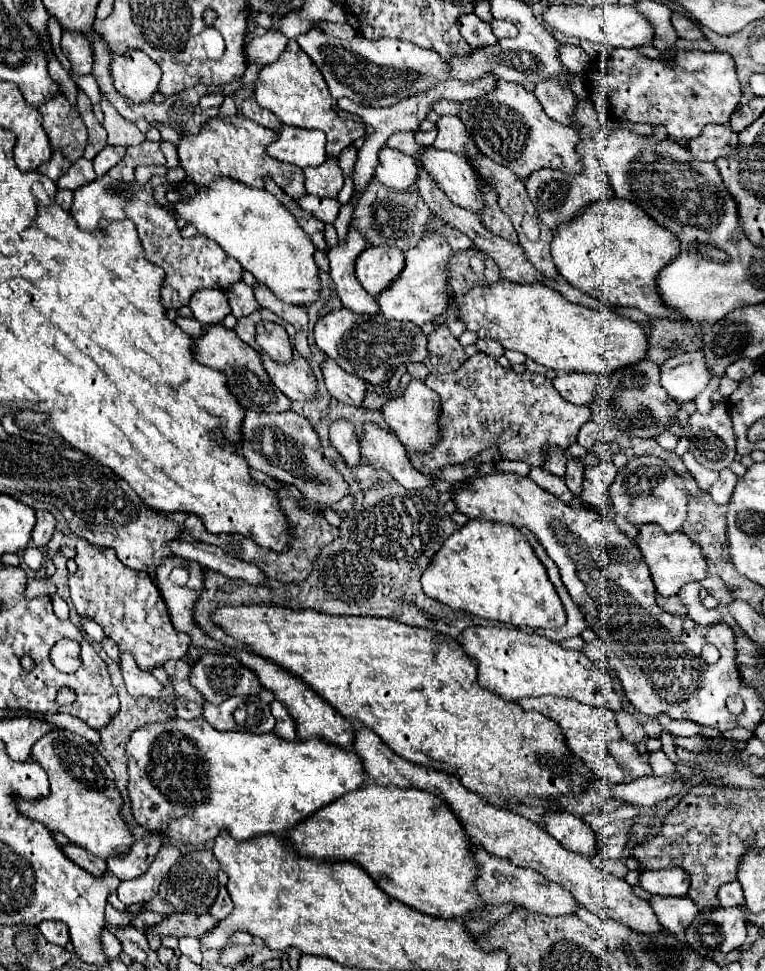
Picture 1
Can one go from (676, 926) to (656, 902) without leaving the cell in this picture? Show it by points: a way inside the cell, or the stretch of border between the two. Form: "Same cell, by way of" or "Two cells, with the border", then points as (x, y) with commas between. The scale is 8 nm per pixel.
Same cell, by way of (669, 913)

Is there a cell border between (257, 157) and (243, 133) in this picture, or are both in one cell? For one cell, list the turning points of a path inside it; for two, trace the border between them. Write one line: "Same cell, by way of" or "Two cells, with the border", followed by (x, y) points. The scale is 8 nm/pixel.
Same cell, by way of (256, 159), (244, 156)

